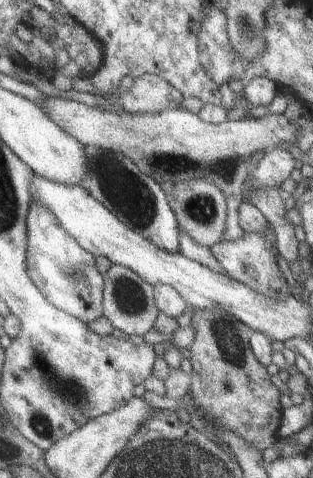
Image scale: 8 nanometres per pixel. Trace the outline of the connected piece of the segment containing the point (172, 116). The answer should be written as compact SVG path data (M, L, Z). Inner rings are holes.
M54 96L41 97L39 108L44 111L46 117L63 133L73 137L81 144L94 144L98 147L121 153L125 155L133 164L136 164L140 171L155 181L170 181L175 184L184 180L204 178L214 182L223 193L226 204L226 217L224 229L221 233L221 241L236 241L241 239L245 232L239 228L239 218L236 210L243 202L242 182L249 167L250 156L257 150L269 151L274 148L283 147L284 141L297 145L295 134L297 133L297 123L289 124L280 114L272 114L269 111L263 117L242 118L241 120L226 120L217 124L209 124L200 121L196 114L189 112L183 107L173 110L166 110L152 115L126 115L123 113L110 113L93 106L87 106L66 98Z

